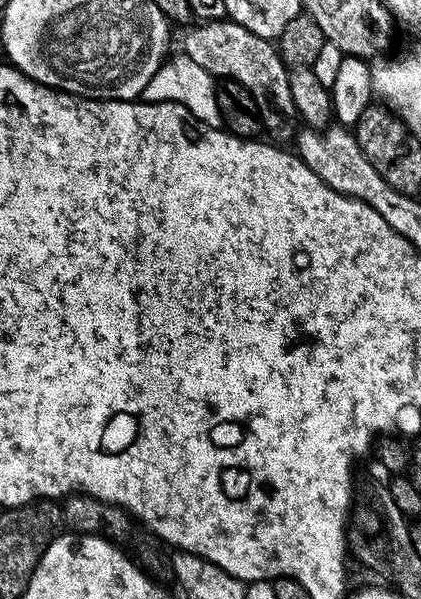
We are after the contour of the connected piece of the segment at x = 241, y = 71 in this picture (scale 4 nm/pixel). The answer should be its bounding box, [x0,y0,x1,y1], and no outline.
[183,21,299,140]

